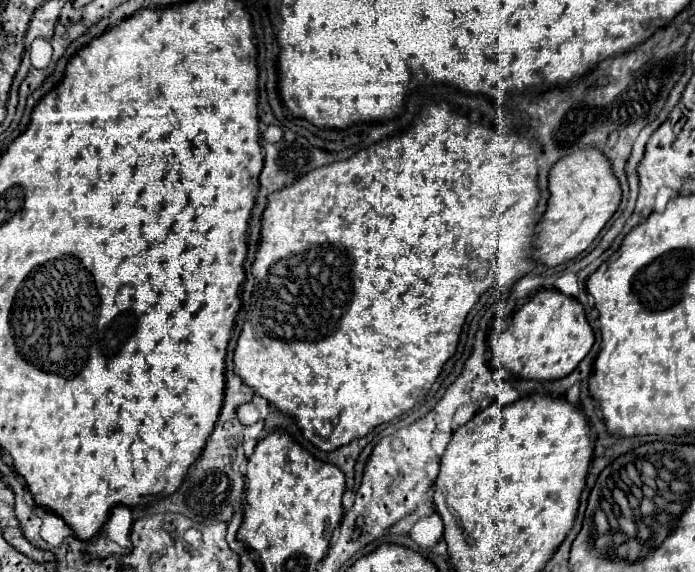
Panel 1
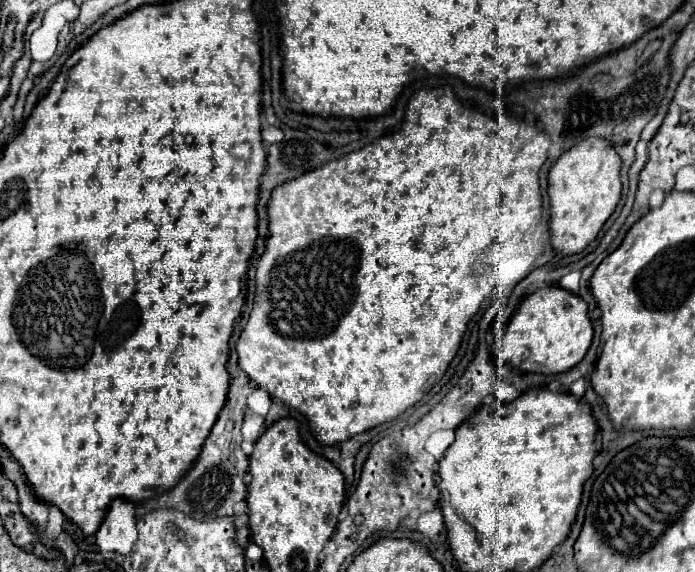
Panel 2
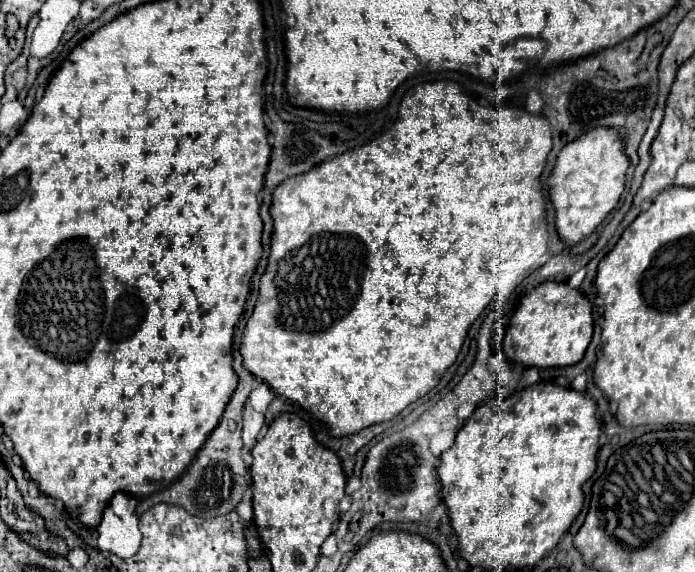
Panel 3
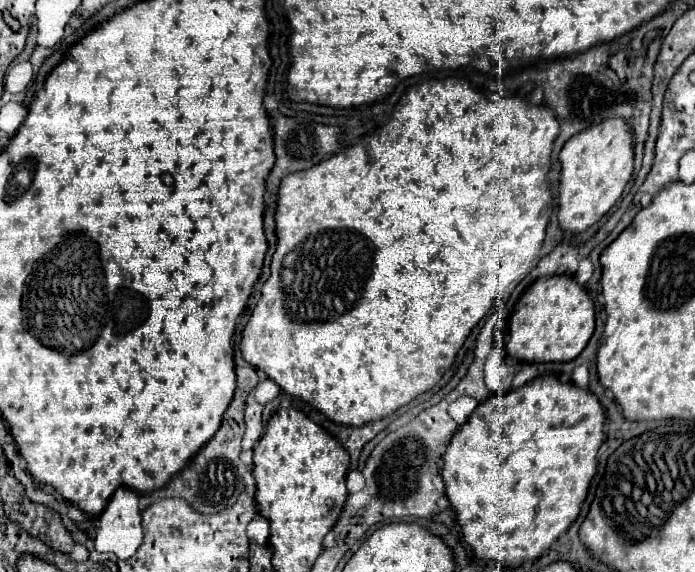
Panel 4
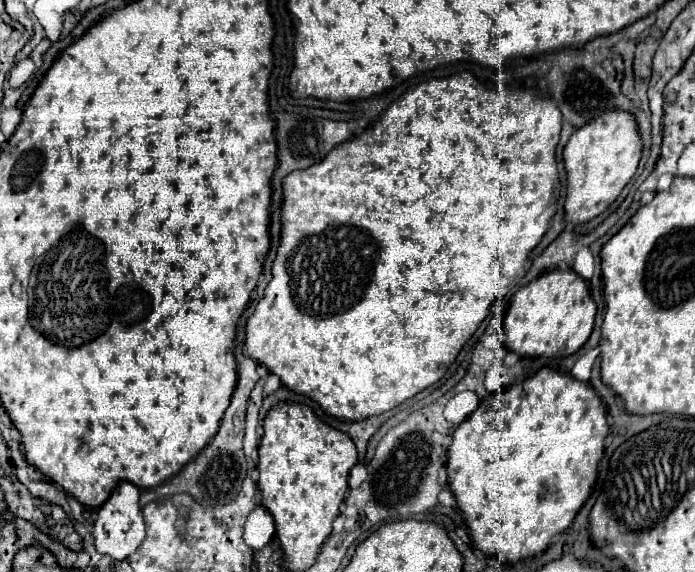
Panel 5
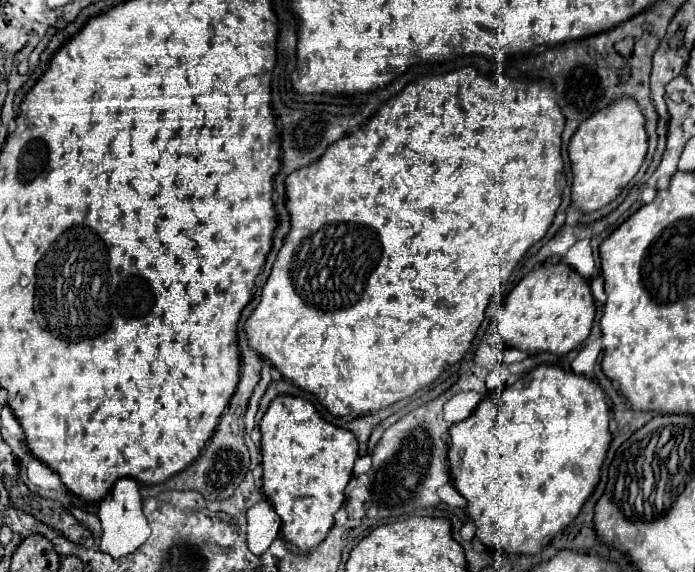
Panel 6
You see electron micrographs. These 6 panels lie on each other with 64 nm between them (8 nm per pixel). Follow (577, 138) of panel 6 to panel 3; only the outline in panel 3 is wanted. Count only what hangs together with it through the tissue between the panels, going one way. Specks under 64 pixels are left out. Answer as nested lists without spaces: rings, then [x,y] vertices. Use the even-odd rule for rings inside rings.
[[[594,128],[582,134],[572,144],[566,144],[556,160],[550,176],[550,196],[556,210],[558,236],[568,244],[578,244],[612,212],[626,186],[626,172],[630,160],[624,150],[624,140],[618,128]]]

